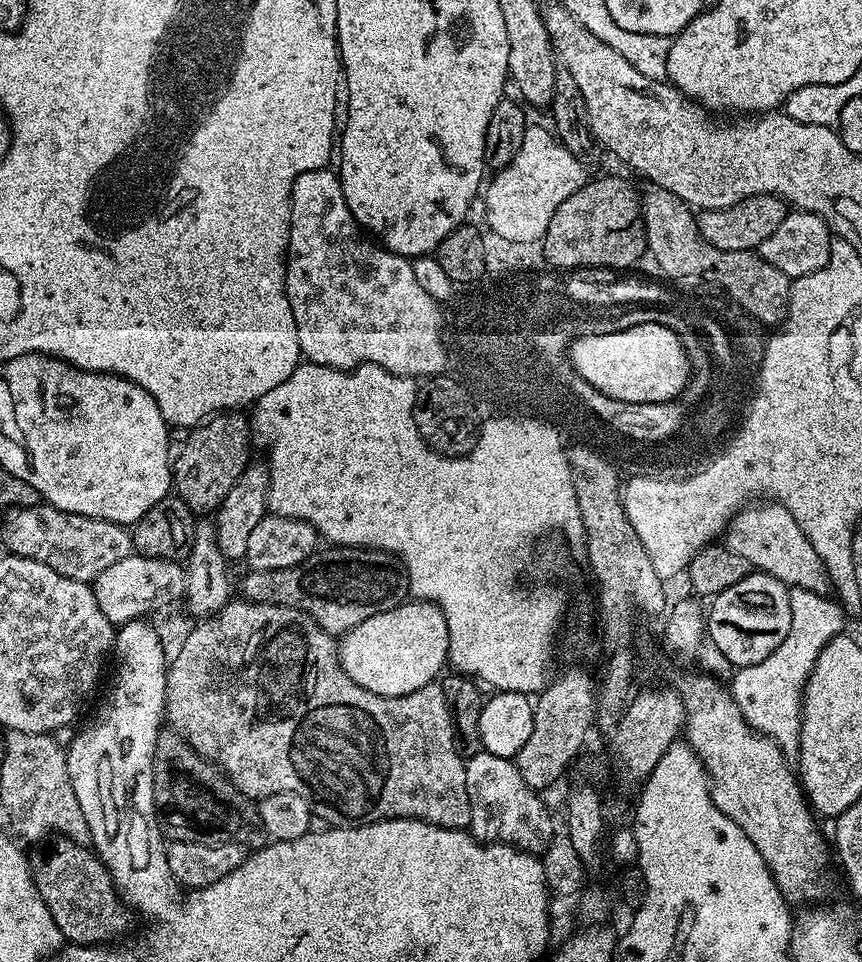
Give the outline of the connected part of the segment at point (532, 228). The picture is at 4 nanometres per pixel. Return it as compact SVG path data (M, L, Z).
M547 127L544 128L526 128L522 146L518 147L513 161L497 171L482 192L487 231L510 238L523 246L529 246L535 240L536 243L543 241L550 218L554 218L554 210L558 210L558 206L562 206L562 202L566 202L566 198L570 198L570 194L574 194L586 182L585 161L570 154L566 146Z

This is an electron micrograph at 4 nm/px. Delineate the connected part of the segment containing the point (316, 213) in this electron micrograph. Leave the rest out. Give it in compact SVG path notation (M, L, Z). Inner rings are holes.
M331 167L310 170L306 174L298 174L298 178L292 187L290 238L286 243L286 262L288 266L286 265L284 273L284 288L288 295L288 301L290 304L296 304L296 300L304 300L304 296L316 296L316 300L320 300L320 304L336 304L336 308L344 308L344 316L348 316L348 320L344 320L344 336L340 336L340 348L336 348L336 352L332 352L332 356L320 356L320 352L316 352L316 348L312 348L312 344L316 344L316 340L308 340L307 359L313 364L325 364L328 368L338 368L341 370L351 370L358 367L359 364L377 364L386 369L387 372L393 372L396 376L431 378L441 375L447 369L444 367L450 364L450 360L443 353L443 348L441 348L441 341L446 337L446 322L444 326L444 316L440 313L441 305L425 290L422 290L421 284L418 283L414 276L412 260L409 257L400 256L396 252L389 252L387 248L376 242L372 242L372 245L364 252L363 246L356 244L356 239L359 236L362 236L362 229L356 223L356 219L350 214L350 210L346 206L346 198L340 185L339 175Z

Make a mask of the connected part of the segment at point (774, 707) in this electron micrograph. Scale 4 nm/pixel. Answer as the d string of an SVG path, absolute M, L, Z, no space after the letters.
M792 588L788 597L790 634L782 638L782 646L778 646L770 658L762 658L762 662L754 666L736 668L730 691L744 721L761 736L769 736L785 756L792 758L800 750L800 706L810 670L814 670L814 662L818 662L818 654L822 654L826 642L845 631L846 613L829 595L819 596L810 590Z

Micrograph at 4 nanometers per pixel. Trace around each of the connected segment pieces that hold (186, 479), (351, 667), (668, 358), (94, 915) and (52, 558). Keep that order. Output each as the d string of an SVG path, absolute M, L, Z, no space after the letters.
M240 410L222 412L189 431L187 436L188 441L185 442L180 457L175 457L174 460L172 483L175 495L186 502L193 514L215 513L226 494L234 490L234 482L238 482L240 475L248 469L249 417Z
M413 599L382 614L374 614L366 622L358 622L354 630L339 637L338 647L342 670L358 686L383 696L405 696L433 683L445 671L443 668L448 664L446 618L438 605Z
M659 322L646 325L631 326L621 332L601 332L599 334L584 334L578 340L571 342L572 364L576 367L577 377L588 383L594 390L600 391L619 402L652 403L661 400L662 403L675 401L683 393L690 381L688 359L690 352L686 344L676 336L673 327L666 327Z
M63 838L57 839L57 841L49 856L42 857L37 864L35 861L32 868L32 879L35 880L38 894L42 898L42 902L46 902L46 910L50 910L61 937L68 944L85 946L104 946L115 941L112 940L115 936L120 936L127 930L130 912L124 901L120 899L115 886L112 885L108 867L100 861L100 857L91 847L75 844L74 841Z
M43 502L12 513L8 533L2 540L8 544L7 551L11 555L36 559L66 578L87 582L95 581L96 577L110 570L110 566L134 552L132 534L125 525L70 514Z

